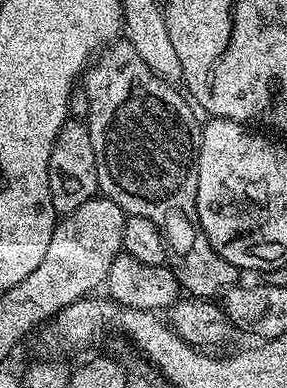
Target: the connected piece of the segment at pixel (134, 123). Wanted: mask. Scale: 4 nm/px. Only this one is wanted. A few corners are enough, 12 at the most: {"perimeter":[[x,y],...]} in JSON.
{"perimeter":[[128,41],[86,68],[99,191],[188,296],[240,282],[199,224],[203,128]]}

